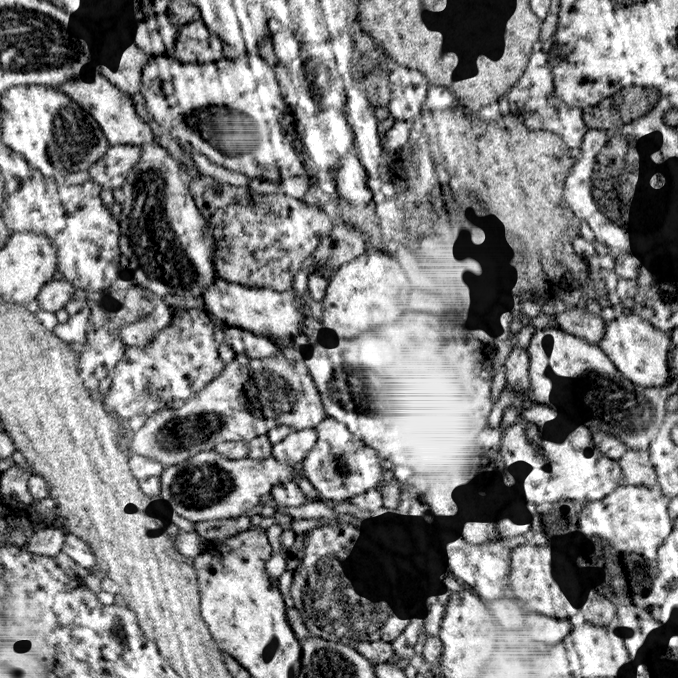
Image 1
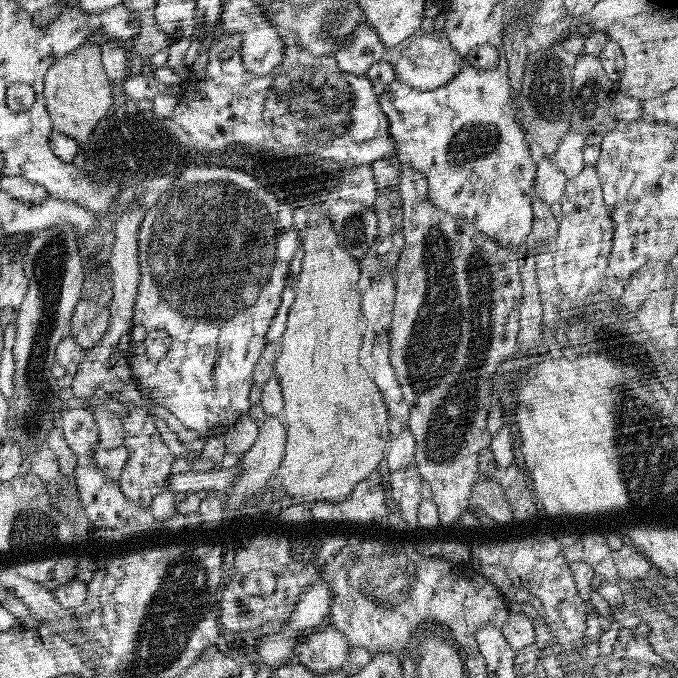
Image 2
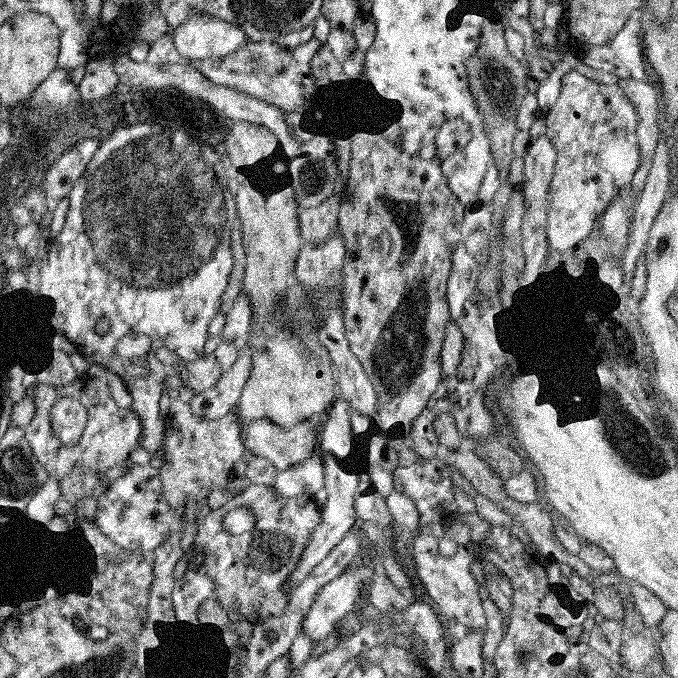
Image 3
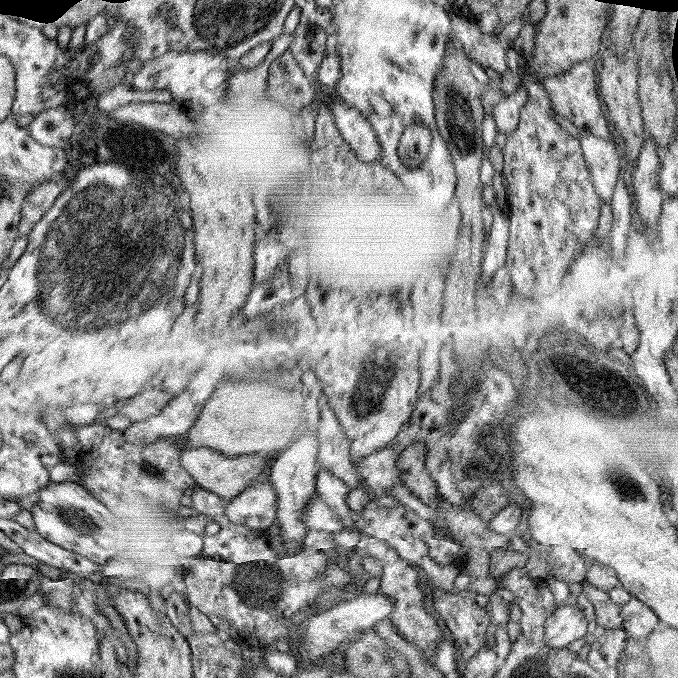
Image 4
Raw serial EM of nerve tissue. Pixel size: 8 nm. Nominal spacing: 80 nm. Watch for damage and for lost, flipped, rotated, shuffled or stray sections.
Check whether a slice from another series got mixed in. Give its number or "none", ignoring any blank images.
1

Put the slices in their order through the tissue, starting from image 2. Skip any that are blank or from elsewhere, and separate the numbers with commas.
2, 3, 4

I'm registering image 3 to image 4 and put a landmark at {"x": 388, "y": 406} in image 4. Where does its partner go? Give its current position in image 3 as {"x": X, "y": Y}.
{"x": 417, "y": 369}

